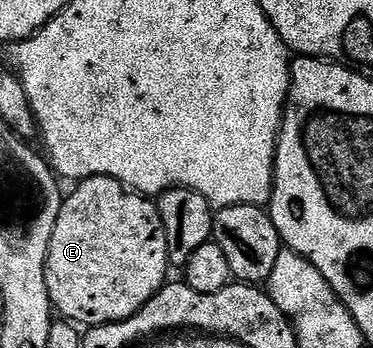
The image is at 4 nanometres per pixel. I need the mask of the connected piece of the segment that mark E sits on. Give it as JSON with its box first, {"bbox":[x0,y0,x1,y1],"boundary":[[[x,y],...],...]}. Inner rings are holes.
{"bbox":[46,175,169,327],"boundary":[[[109,175],[82,179],[73,187],[61,202],[46,261],[53,308],[65,320],[88,327],[129,319],[169,278],[168,242],[160,208]]]}

